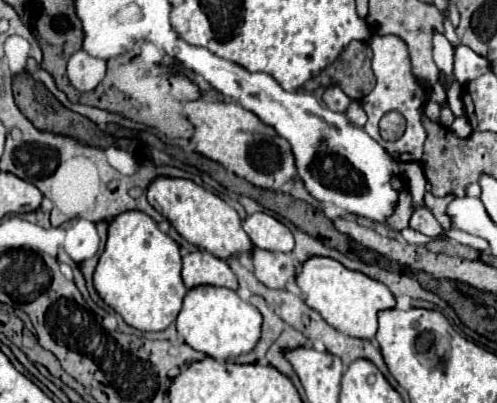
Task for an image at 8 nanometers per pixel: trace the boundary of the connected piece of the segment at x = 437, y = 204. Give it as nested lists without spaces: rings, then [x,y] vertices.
[[[427,192],[427,194],[425,194],[425,206],[433,212],[433,216],[439,220],[439,224],[441,224],[445,230],[449,230],[449,228],[451,228],[449,216],[445,214],[445,208],[447,208],[447,204],[449,204],[451,200],[453,200],[453,196],[437,198],[437,196],[433,196],[431,192]]]

